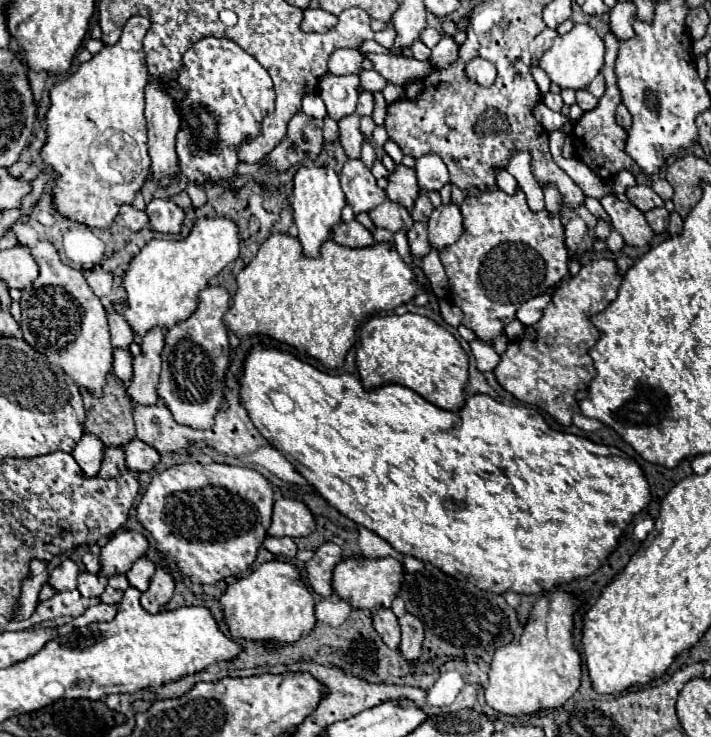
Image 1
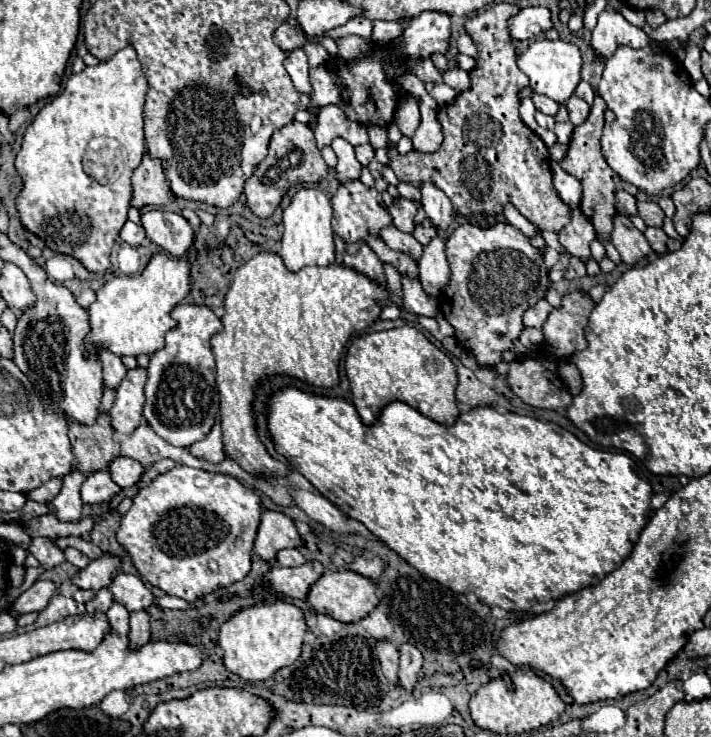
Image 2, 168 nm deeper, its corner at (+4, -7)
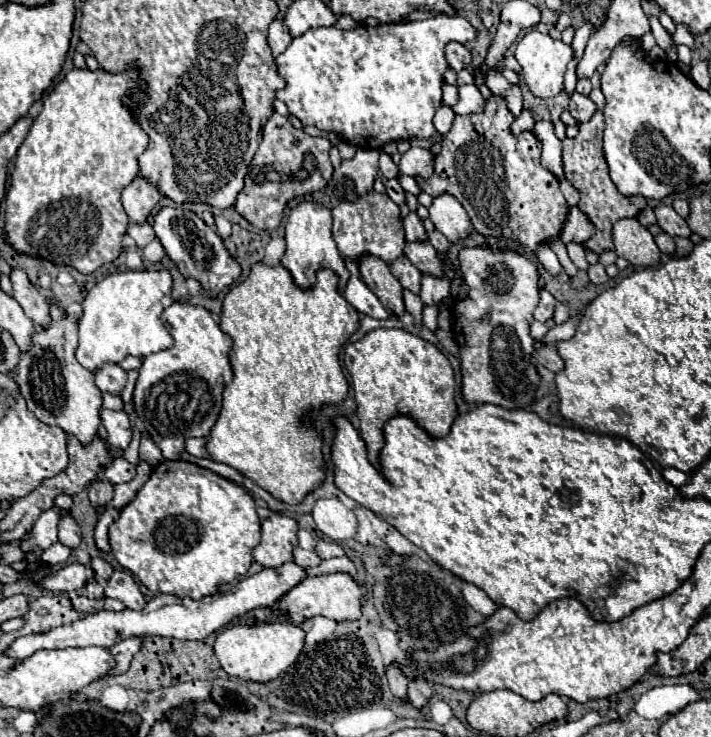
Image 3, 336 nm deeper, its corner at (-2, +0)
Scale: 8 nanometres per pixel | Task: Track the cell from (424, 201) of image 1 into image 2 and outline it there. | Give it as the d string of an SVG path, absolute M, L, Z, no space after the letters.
M416 226L414 230L414 238L422 244L422 246L428 246L432 238L438 236L438 230L436 228L424 228L424 226Z

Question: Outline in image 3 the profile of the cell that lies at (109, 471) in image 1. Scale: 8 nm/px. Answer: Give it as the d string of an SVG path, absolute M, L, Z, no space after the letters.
M98 479L98 481L94 481L94 483L90 485L88 497L90 497L90 503L96 505L96 507L98 507L98 505L106 505L106 503L114 497L114 485L108 483L108 481Z

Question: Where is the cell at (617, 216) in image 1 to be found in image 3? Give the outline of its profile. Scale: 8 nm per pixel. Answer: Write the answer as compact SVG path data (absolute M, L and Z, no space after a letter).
M636 217L618 221L612 233L614 233L616 255L628 259L632 265L650 267L660 261L662 253L654 243L652 233L646 227L642 227Z

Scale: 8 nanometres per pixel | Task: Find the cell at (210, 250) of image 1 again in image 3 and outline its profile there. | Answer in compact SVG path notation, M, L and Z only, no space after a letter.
M168 269L124 271L96 283L84 299L84 313L78 325L76 359L80 365L98 371L106 361L120 363L126 355L148 357L156 351L170 349L174 337L170 333L170 323L162 321L162 299L170 297L172 285L174 279Z

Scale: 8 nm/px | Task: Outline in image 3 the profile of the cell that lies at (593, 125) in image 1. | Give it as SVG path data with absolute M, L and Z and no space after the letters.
M596 111L594 117L586 123L580 123L580 133L574 139L564 139L564 173L566 179L580 191L580 211L584 211L588 215L588 219L594 223L596 227L596 235L586 243L588 249L602 253L604 249L614 249L614 241L612 241L612 225L624 217L636 217L640 213L640 209L646 207L646 199L642 195L634 195L634 197L626 197L622 193L618 193L618 187L612 183L610 179L610 171L604 159L604 151L602 151L602 133L604 133L604 117L602 111Z

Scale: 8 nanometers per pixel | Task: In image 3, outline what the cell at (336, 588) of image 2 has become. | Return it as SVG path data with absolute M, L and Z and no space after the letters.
M332 573L332 575L306 577L290 593L286 593L284 599L278 601L278 609L282 609L284 615L294 623L302 623L308 617L318 617L318 615L324 615L334 621L352 621L362 615L360 609L364 597L366 597L366 587L360 585L354 577L350 577L348 573Z

